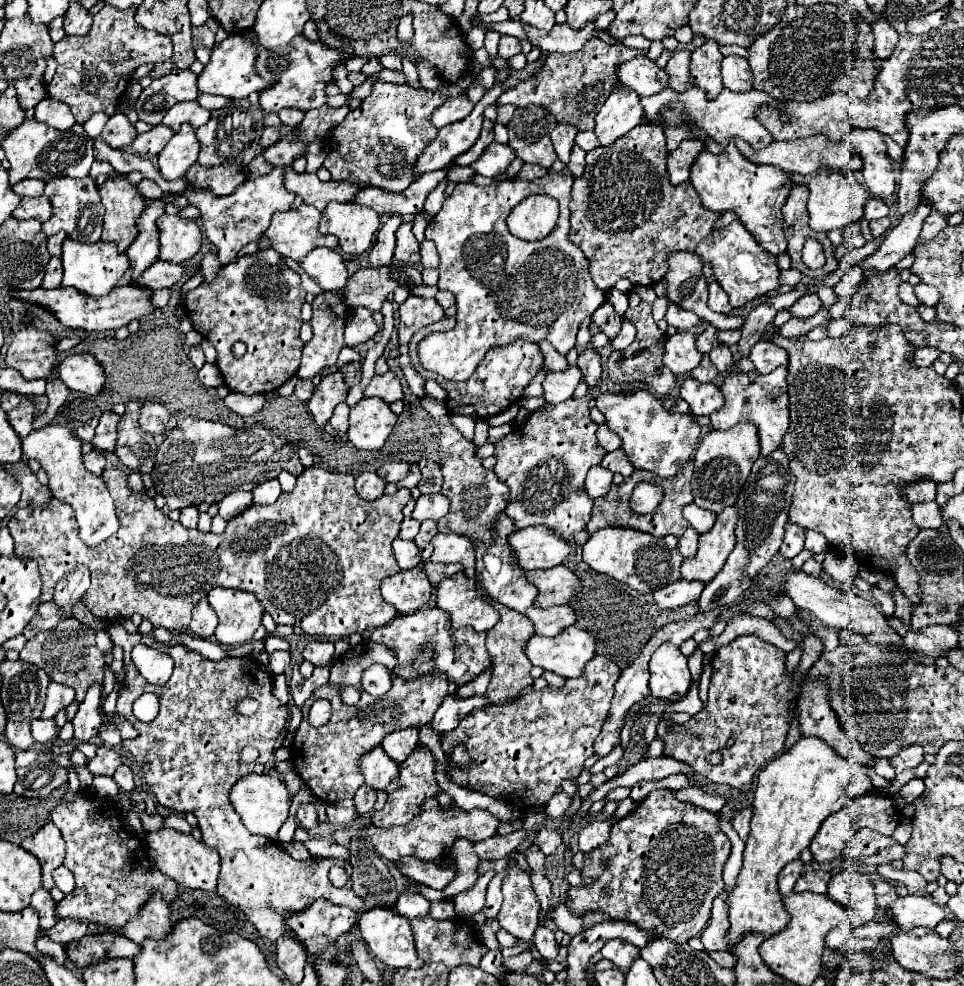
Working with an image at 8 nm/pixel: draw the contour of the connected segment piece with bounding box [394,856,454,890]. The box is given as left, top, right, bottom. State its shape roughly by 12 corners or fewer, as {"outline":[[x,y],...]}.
{"outline":[[414,856],[394,866],[410,880],[442,890],[454,870]]}

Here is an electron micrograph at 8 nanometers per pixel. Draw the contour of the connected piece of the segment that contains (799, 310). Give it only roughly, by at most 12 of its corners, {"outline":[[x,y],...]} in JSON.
{"outline":[[816,294],[798,300],[790,314],[810,318],[822,308]]}

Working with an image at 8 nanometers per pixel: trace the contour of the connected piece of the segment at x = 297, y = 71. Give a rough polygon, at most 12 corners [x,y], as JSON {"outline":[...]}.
{"outline":[[296,36],[258,48],[268,82],[260,106],[302,112],[326,104],[332,70],[350,54]]}

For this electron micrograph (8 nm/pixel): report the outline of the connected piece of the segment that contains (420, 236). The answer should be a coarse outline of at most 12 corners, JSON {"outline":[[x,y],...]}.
{"outline":[[424,212],[416,214],[414,236],[424,242],[424,230],[428,226],[428,216]]}

